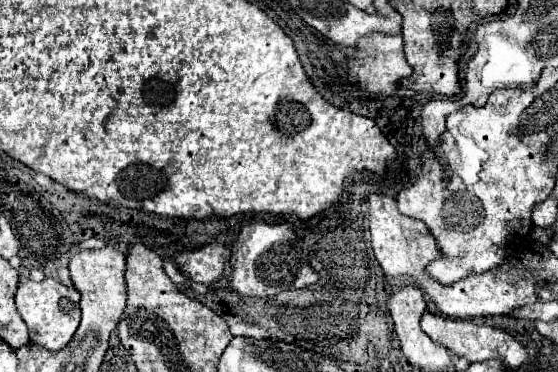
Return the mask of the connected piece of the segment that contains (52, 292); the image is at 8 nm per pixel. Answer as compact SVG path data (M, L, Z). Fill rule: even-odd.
M46 277L40 283L34 283L34 281L20 283L18 293L16 293L16 305L22 315L22 321L28 327L30 341L50 351L58 351L64 345L68 345L72 335L76 333L78 323L80 323L78 301L80 301L80 293L74 287L68 287L50 277Z

